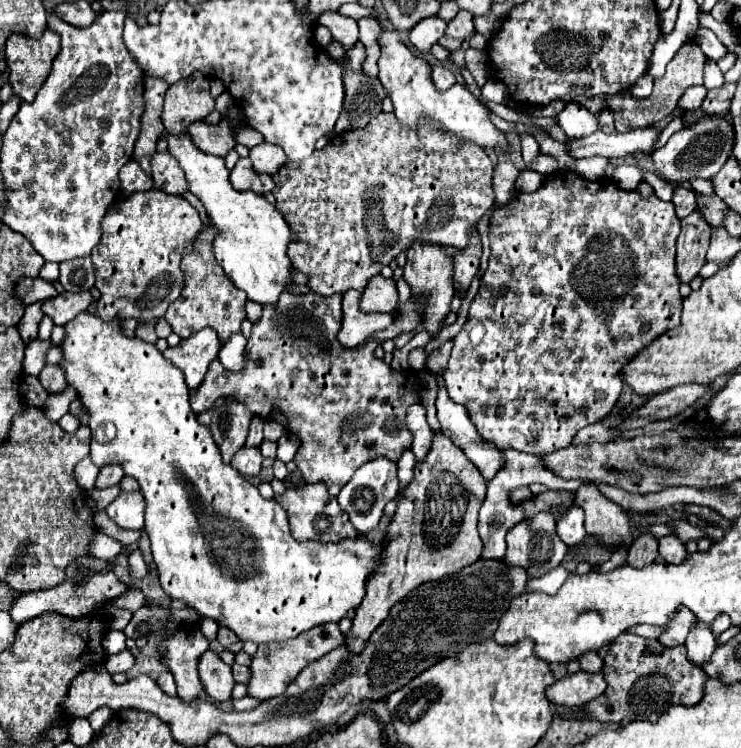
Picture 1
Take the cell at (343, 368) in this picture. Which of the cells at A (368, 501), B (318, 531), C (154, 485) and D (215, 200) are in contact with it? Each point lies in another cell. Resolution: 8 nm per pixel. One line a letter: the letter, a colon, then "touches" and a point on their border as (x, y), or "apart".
A: touches (361, 465)
B: touches (326, 487)
C: touches (190, 404)
D: touches (277, 303)

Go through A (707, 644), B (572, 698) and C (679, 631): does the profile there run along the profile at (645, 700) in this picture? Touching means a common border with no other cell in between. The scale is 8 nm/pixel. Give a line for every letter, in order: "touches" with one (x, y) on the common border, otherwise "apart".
A: touches (689, 659)
B: touches (601, 693)
C: touches (668, 646)

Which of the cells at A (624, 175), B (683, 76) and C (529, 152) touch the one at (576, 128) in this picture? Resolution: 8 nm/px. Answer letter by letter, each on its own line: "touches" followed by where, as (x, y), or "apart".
A: apart
B: touches (580, 105)
C: apart

